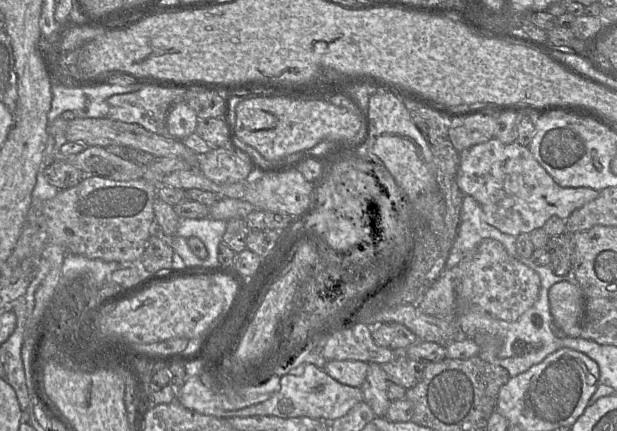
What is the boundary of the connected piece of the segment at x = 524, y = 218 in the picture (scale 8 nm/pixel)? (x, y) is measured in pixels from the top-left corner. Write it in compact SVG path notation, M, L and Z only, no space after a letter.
M494 137L459 153L460 191L481 205L488 224L511 236L542 228L552 216L566 220L574 210L599 195L599 191L588 187L561 187L536 161L529 148L517 142L504 144Z

